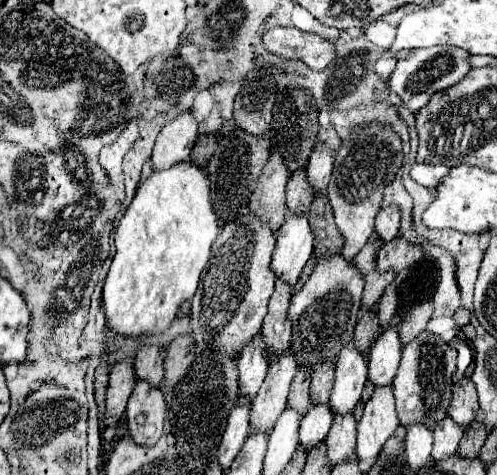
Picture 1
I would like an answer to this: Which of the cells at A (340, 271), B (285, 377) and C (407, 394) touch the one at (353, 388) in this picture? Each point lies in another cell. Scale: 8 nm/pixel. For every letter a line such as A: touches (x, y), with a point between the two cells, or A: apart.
A: touches (341, 350)
B: apart
C: apart

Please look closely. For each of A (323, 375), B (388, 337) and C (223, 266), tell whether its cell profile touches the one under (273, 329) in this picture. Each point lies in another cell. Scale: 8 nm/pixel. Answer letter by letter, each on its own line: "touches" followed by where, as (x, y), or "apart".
A: apart
B: apart
C: touches (267, 305)

